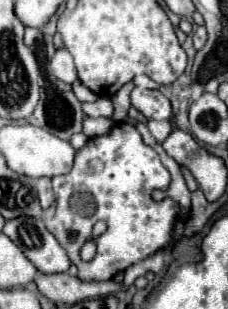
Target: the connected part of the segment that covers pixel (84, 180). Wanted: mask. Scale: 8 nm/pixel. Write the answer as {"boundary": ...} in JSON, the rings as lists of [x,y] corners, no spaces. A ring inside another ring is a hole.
{"boundary":[[[119,122],[113,124],[111,132],[89,138],[87,144],[75,152],[71,172],[53,178],[55,204],[45,212],[43,222],[67,250],[69,260],[79,268],[77,276],[81,280],[111,280],[117,272],[123,272],[131,264],[137,264],[173,244],[173,228],[179,218],[179,206],[171,198],[165,198],[163,202],[151,200],[151,192],[167,190],[169,182],[169,170],[161,164],[159,154],[143,142],[133,124]],[[97,220],[107,222],[107,232],[95,238],[95,258],[83,262],[79,252],[81,246],[91,240],[91,226]],[[69,232],[77,232],[77,240],[69,242]]]}

